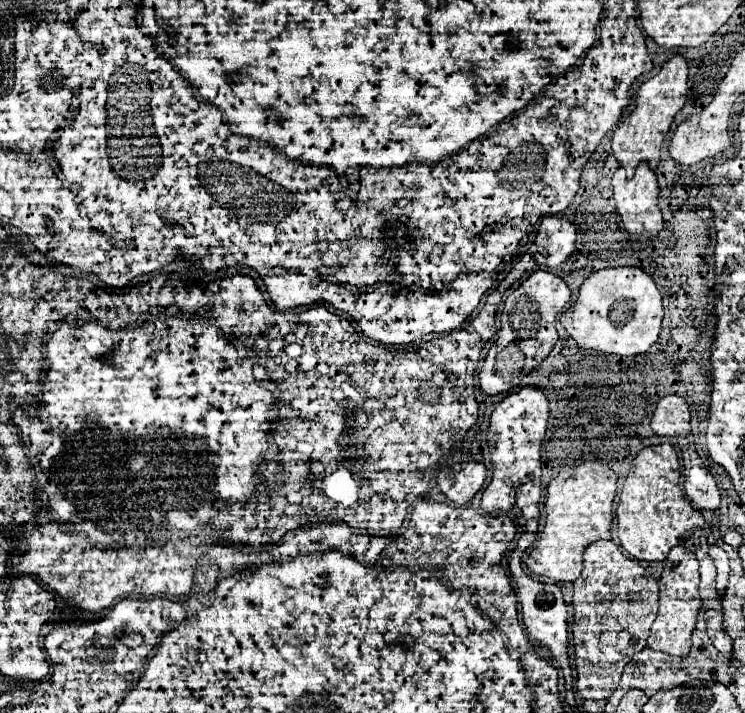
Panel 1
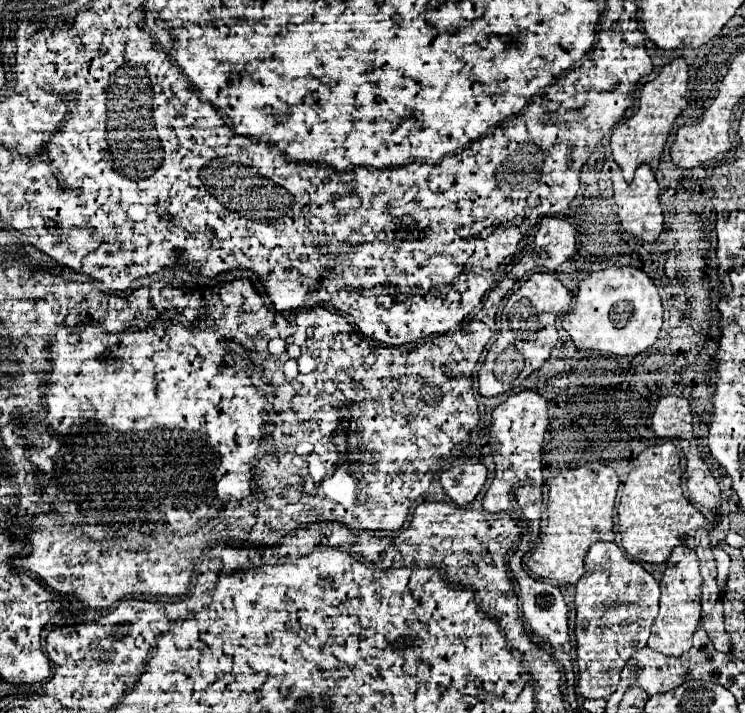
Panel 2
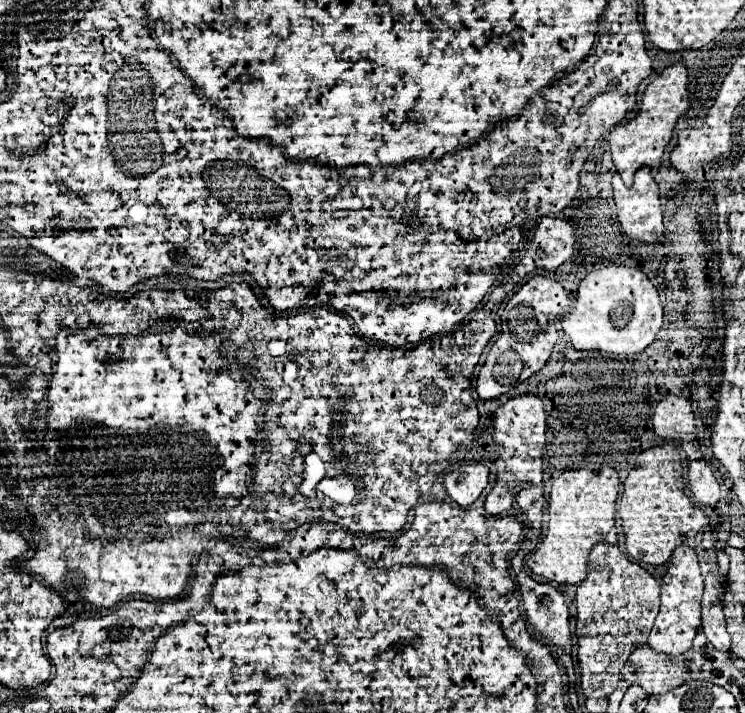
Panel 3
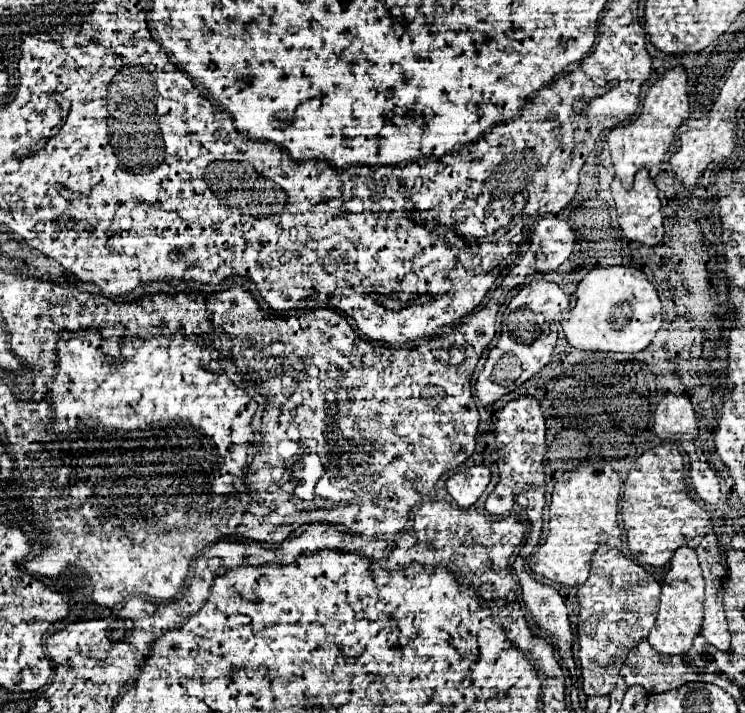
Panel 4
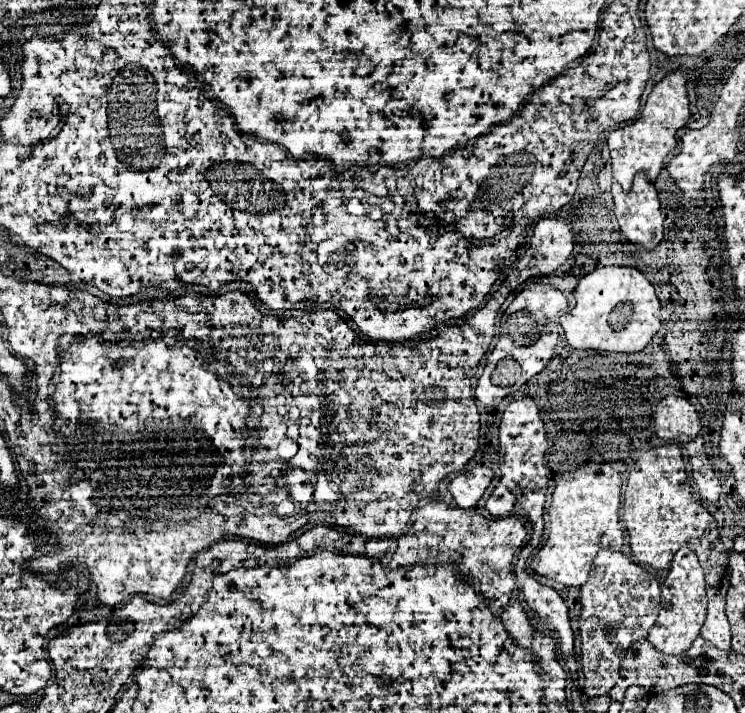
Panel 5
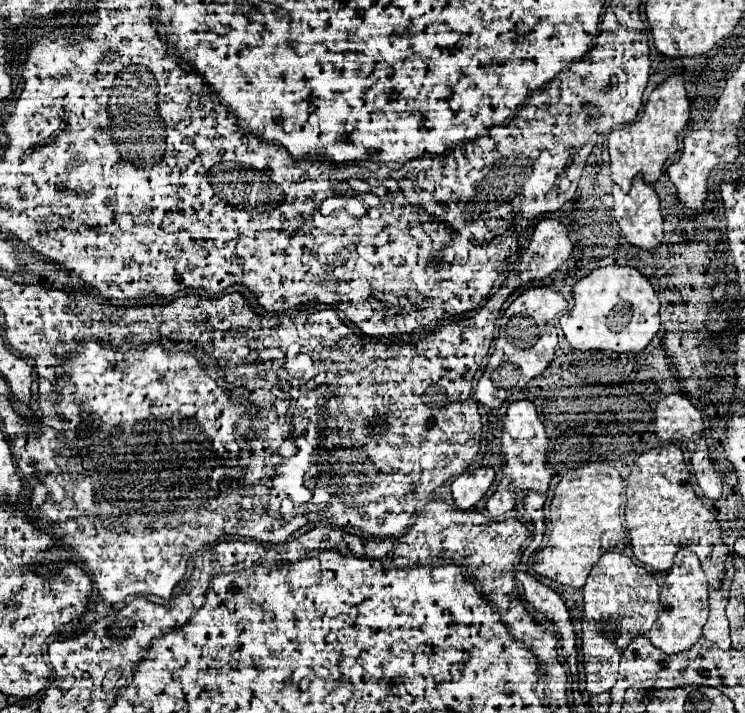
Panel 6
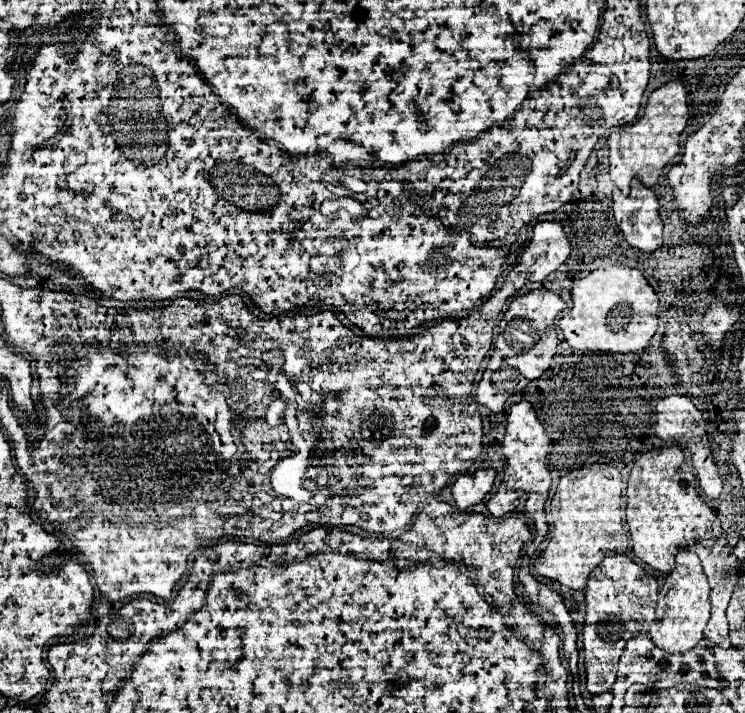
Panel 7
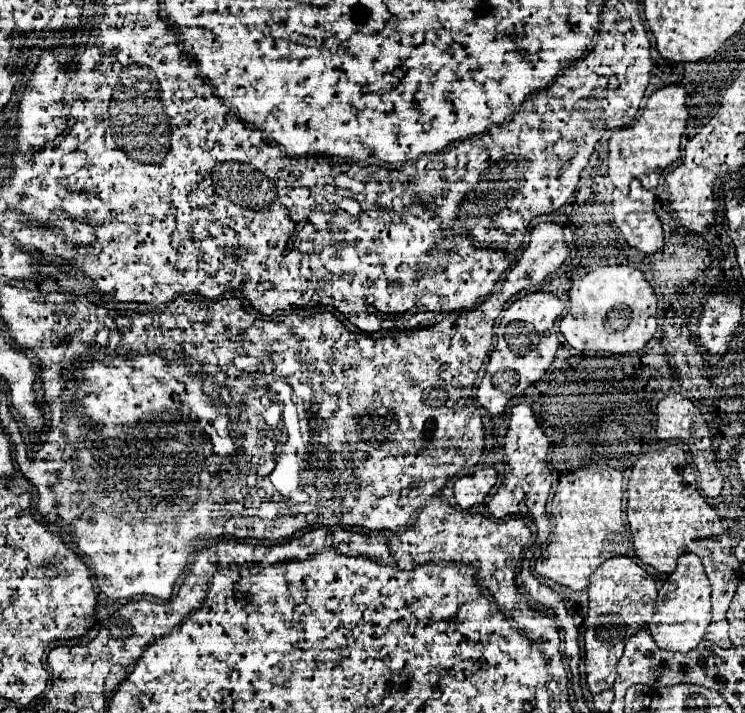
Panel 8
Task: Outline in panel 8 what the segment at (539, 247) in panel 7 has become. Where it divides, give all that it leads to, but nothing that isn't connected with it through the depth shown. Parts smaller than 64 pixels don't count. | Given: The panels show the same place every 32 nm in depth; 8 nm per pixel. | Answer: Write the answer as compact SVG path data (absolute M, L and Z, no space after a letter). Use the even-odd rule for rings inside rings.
M538 224L530 232L530 242L516 266L507 273L504 284L512 284L512 294L518 294L534 284L540 284L548 274L556 272L568 258L570 248L564 242L562 226ZM532 258L532 260L530 260Z

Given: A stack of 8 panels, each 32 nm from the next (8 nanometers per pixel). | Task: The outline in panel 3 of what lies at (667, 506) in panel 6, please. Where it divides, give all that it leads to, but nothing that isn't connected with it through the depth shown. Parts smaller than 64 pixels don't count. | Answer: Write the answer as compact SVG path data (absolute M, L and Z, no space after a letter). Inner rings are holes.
M672 442L644 450L638 462L624 480L624 492L620 498L620 520L626 540L626 550L634 562L642 564L666 564L674 548L692 540L692 536L708 536L710 518L698 508L684 492L686 484L682 478L682 460L678 448Z

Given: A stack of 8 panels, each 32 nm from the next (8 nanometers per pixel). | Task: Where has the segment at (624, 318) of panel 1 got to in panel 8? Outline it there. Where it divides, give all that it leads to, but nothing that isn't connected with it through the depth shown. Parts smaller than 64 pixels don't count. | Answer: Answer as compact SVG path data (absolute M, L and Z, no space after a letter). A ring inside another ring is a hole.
M602 266L576 280L568 300L570 310L560 320L560 332L580 352L632 354L642 350L656 332L656 294L636 268Z

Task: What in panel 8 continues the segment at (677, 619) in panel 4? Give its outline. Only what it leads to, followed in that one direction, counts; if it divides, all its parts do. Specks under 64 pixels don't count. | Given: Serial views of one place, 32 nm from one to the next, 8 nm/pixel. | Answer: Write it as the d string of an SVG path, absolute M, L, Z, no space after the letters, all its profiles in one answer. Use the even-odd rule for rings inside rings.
M682 554L678 558L676 570L658 590L658 602L654 610L654 620L650 624L650 632L662 650L686 654L704 640L708 624L710 624L710 582L706 578L702 560L696 554Z

